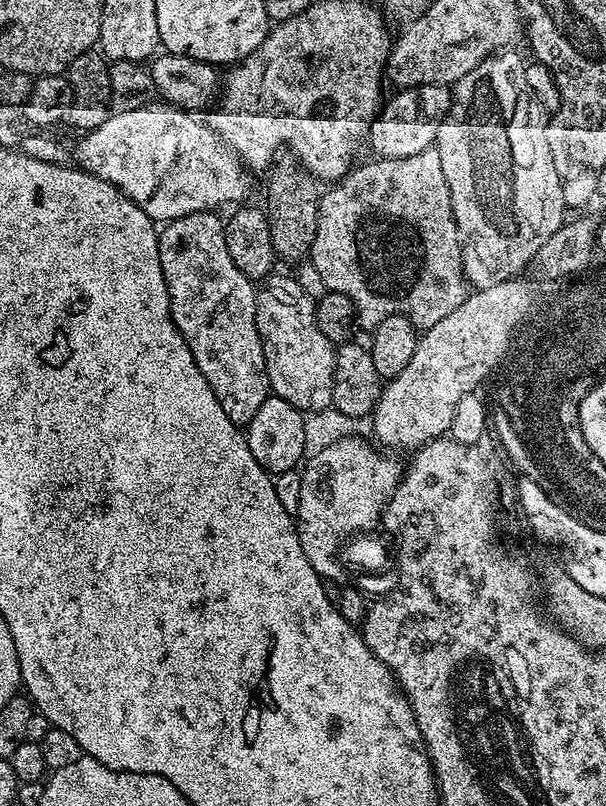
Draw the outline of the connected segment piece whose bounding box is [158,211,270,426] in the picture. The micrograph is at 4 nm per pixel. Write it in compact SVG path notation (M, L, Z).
M215 211L195 212L186 218L167 221L158 236L160 261L170 294L170 310L174 326L178 326L186 346L190 346L202 378L210 382L210 390L214 390L218 402L222 402L226 418L230 418L230 422L235 424L247 426L254 418L254 414L258 414L262 402L266 402L266 398L270 395L266 358L256 325L257 285L248 280L246 274L238 270L238 266L234 266L230 250L226 250L224 220L216 216L219 215Z

